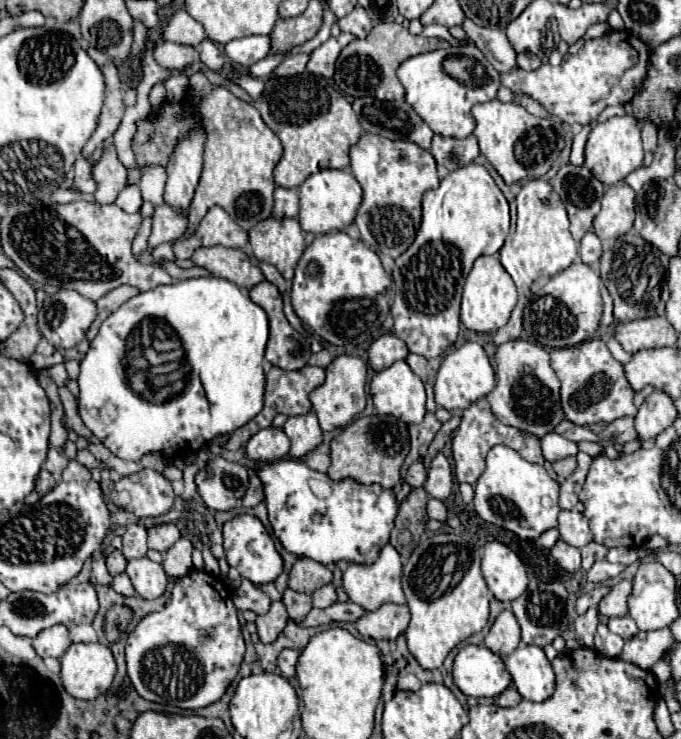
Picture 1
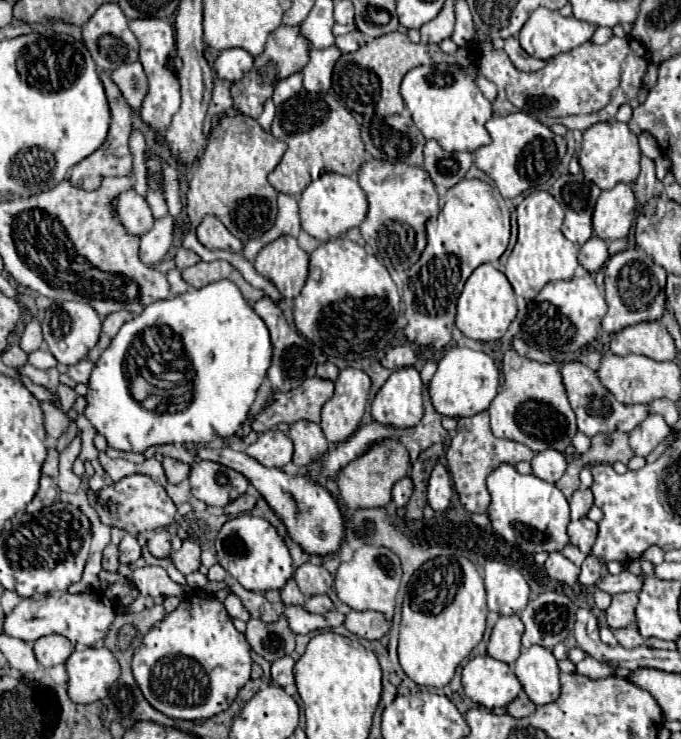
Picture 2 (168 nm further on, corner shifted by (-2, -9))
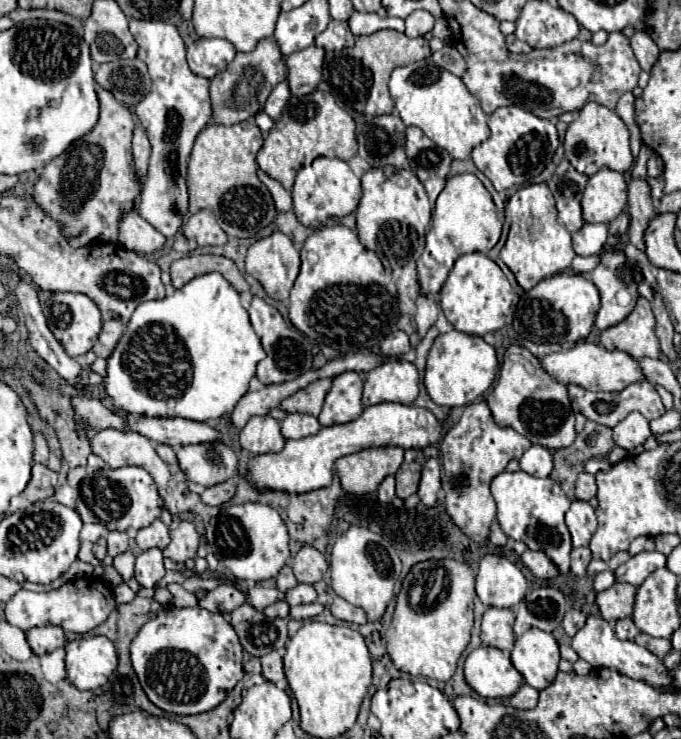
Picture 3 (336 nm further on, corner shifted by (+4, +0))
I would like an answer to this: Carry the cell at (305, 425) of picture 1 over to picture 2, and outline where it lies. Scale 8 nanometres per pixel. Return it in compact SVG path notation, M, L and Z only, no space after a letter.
M301 420L301 422L291 424L289 438L291 438L293 446L295 446L293 464L299 466L299 468L309 466L319 454L323 454L329 448L329 442L323 436L321 426L313 424L313 422Z

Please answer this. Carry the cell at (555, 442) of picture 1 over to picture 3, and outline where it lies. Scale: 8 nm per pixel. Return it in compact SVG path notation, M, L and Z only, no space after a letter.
M531 445L523 457L519 459L519 465L525 473L535 475L535 477L549 477L553 469L553 455L547 447L543 445Z

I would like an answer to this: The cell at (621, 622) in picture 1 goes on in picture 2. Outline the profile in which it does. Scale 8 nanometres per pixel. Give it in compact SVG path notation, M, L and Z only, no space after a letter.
M635 624L625 626L625 628L621 628L621 630L615 630L613 634L615 634L617 642L619 642L623 648L637 648L637 646L641 646L641 644L645 642Z

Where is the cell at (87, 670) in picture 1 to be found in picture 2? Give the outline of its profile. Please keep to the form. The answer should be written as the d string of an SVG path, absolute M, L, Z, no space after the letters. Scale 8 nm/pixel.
M85 648L83 652L73 652L65 666L69 674L69 698L75 704L103 700L121 674L117 658L107 648Z

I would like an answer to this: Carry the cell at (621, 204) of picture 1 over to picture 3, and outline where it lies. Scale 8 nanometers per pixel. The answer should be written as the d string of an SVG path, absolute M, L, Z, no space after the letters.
M611 169L591 175L581 205L587 223L611 223L627 207L627 183L623 175Z

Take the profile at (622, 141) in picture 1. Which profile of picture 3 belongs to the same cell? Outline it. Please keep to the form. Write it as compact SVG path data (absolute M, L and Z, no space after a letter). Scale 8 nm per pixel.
M587 103L575 117L575 121L569 125L567 135L565 135L565 157L569 159L569 163L585 175L595 175L595 171L603 169L603 167L611 167L613 171L625 173L627 169L631 169L633 165L633 157L629 151L629 129L627 125L621 121L621 117L599 105L599 103Z

